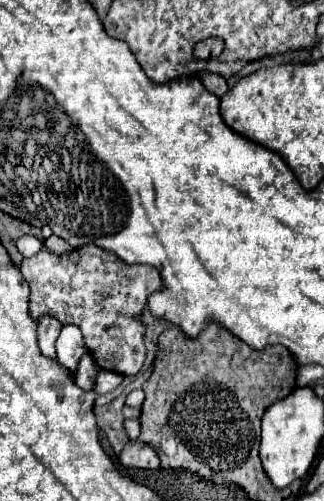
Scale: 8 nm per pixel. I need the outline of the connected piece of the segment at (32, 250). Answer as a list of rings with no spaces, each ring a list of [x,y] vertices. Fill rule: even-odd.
[[[21,236],[19,240],[17,240],[17,250],[19,250],[19,254],[21,256],[35,256],[37,254],[37,250],[41,250],[41,246],[43,246],[43,242],[39,240],[39,238],[35,238],[35,236]]]

